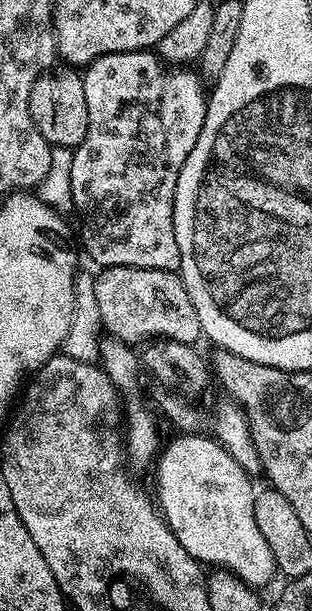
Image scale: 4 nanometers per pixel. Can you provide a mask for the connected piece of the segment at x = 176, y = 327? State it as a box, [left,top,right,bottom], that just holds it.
[94,266,200,346]

